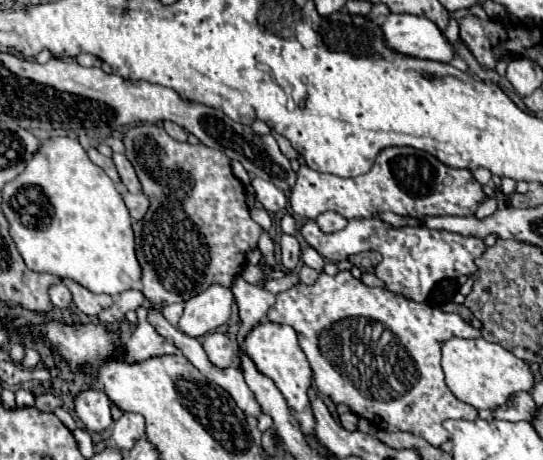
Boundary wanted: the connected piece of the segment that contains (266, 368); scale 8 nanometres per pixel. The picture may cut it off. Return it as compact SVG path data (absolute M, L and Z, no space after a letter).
M260 321L258 325L254 325L250 329L250 333L244 339L244 351L250 355L250 359L256 363L258 371L262 371L264 375L268 375L276 387L280 389L280 393L284 395L290 411L294 413L296 421L300 423L302 431L308 435L314 431L314 415L310 409L310 401L308 401L308 387L312 383L312 369L310 363L298 343L298 335L290 325L280 325L274 321Z

